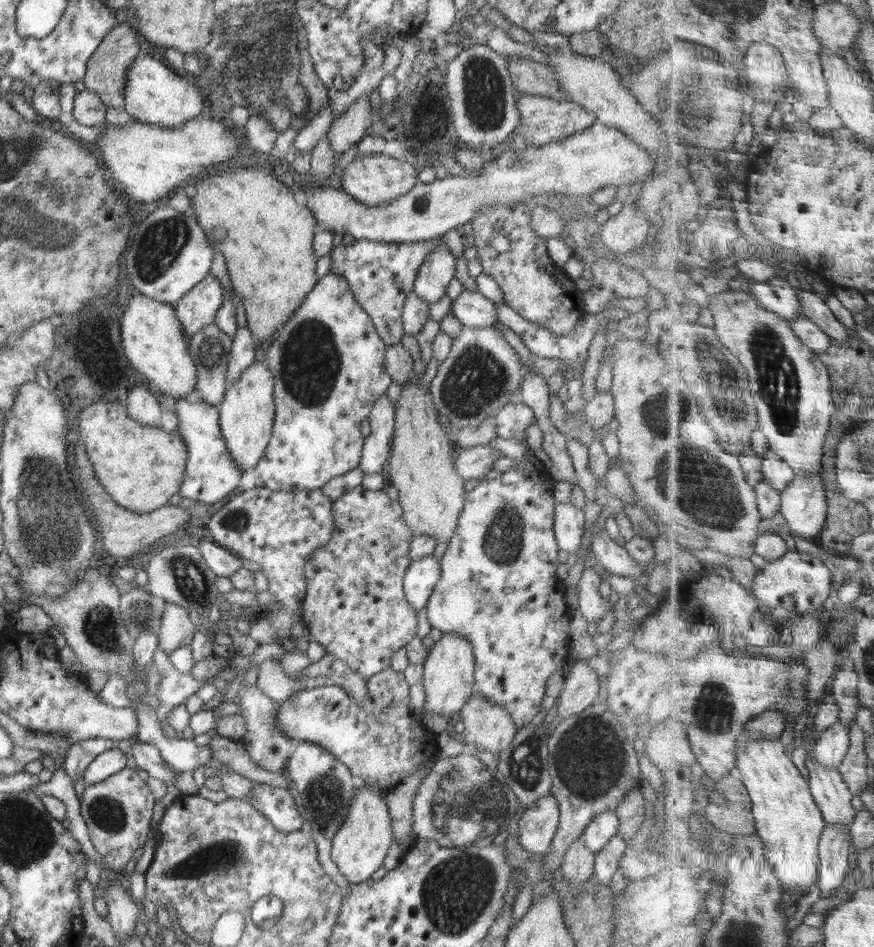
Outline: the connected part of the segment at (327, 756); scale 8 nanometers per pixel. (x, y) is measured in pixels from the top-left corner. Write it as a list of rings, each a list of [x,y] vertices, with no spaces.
[[[306,740],[295,742],[292,752],[293,754],[290,756],[284,772],[289,780],[293,782],[293,788],[298,791],[294,792],[293,800],[294,804],[297,804],[298,812],[301,813],[304,820],[302,832],[308,833],[314,839],[317,846],[317,858],[320,865],[330,876],[330,879],[338,885],[340,893],[342,893],[342,897],[344,898],[348,895],[348,886],[350,883],[344,878],[344,876],[342,876],[340,870],[338,870],[336,864],[334,864],[330,858],[331,844],[336,831],[339,830],[340,826],[342,826],[343,820],[346,818],[346,815],[348,815],[348,808],[350,808],[350,802],[352,802],[352,798],[354,798],[356,790],[360,790],[362,784],[357,778],[353,777],[350,770],[342,764],[341,761],[338,761],[334,756],[332,756],[332,754],[330,754],[330,752],[324,750],[324,748],[320,748],[320,746],[312,744],[312,742],[306,742]]]

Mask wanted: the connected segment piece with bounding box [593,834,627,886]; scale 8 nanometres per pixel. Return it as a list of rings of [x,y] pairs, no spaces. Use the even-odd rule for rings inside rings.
[[[616,834],[599,853],[595,854],[593,877],[598,883],[606,886],[611,883],[626,849],[627,842]]]

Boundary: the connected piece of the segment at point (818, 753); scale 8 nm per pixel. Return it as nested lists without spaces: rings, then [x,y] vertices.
[[[838,722],[821,734],[820,741],[814,749],[814,758],[818,766],[840,769],[850,751],[850,745],[852,745],[851,728],[844,722]]]

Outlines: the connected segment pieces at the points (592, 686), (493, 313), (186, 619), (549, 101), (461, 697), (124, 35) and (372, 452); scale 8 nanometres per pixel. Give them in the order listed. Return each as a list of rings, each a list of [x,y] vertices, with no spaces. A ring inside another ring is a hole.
[[[587,659],[576,660],[565,677],[565,683],[558,699],[557,715],[560,722],[591,707],[597,700],[603,680],[588,665]]]
[[[466,289],[452,302],[451,314],[463,326],[468,326],[468,328],[494,328],[493,324],[498,322],[498,312],[495,303],[478,292],[470,292]]]
[[[167,603],[160,622],[160,632],[157,635],[159,646],[169,655],[177,648],[189,646],[194,633],[200,626],[192,623],[189,611],[178,604]]]
[[[517,94],[516,104],[521,114],[521,128],[528,145],[544,145],[568,138],[573,134],[582,132],[597,120],[595,113],[587,111],[574,101],[553,99],[547,96],[533,94]]]
[[[443,633],[440,640],[436,641],[428,651],[423,662],[425,707],[429,710],[429,715],[442,715],[450,721],[476,690],[473,646],[469,640],[463,639],[463,636]]]
[[[129,24],[114,25],[88,61],[87,71],[82,81],[85,88],[99,96],[107,107],[125,108],[127,70],[140,54],[138,36],[139,30],[133,29]]]
[[[382,394],[370,411],[369,425],[370,434],[365,436],[362,456],[358,467],[365,475],[384,474],[390,454],[391,438],[394,432],[395,406],[387,397]]]

